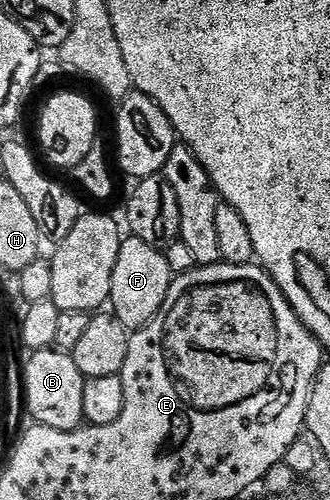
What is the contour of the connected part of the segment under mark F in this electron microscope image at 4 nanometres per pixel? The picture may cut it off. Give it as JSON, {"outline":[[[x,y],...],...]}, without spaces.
{"outline":[[[126,237],[119,248],[119,260],[115,260],[115,272],[111,276],[109,302],[112,313],[123,320],[131,332],[140,330],[161,312],[161,305],[174,277],[162,251],[143,243],[141,239]]]}

